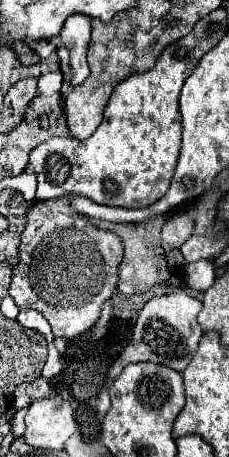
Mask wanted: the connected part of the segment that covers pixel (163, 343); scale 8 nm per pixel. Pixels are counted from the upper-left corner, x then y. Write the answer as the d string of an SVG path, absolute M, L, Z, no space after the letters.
M181 291L149 299L143 305L143 309L139 311L131 339L127 341L119 359L109 369L109 381L113 381L123 371L125 365L137 363L137 361L151 361L151 363L171 367L175 371L183 371L187 367L187 363L191 361L191 357L195 355L199 337L203 335L203 331L197 323L199 311L201 311L201 301L193 299L191 295L181 293Z

